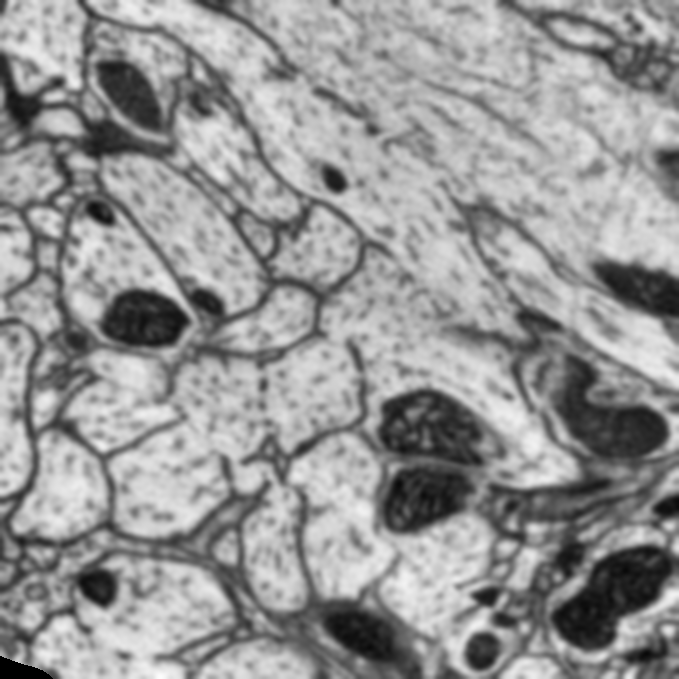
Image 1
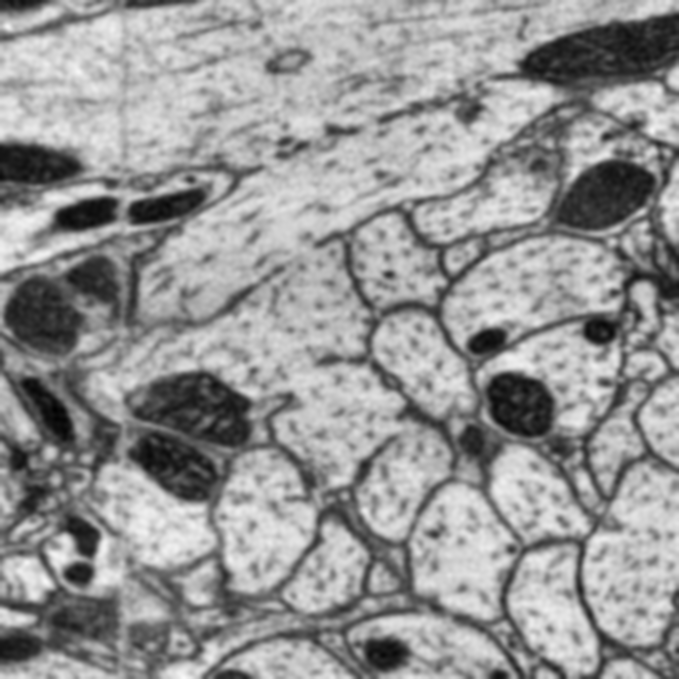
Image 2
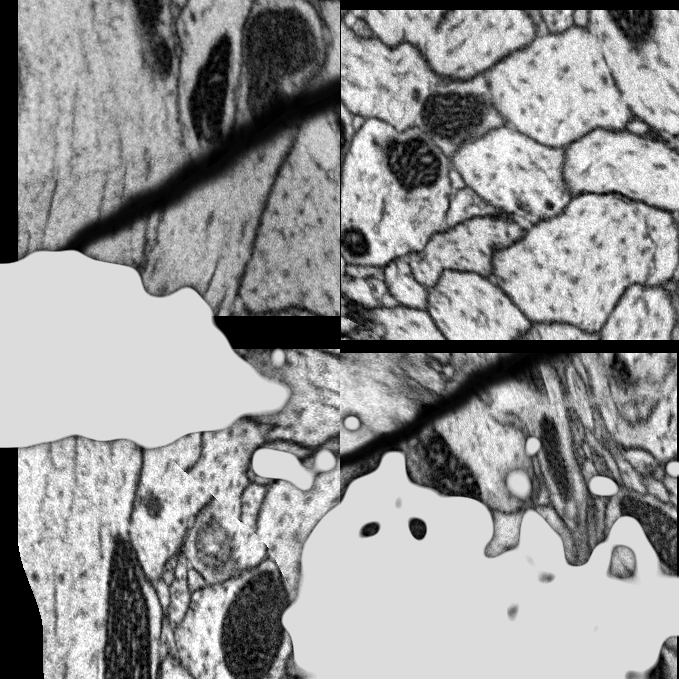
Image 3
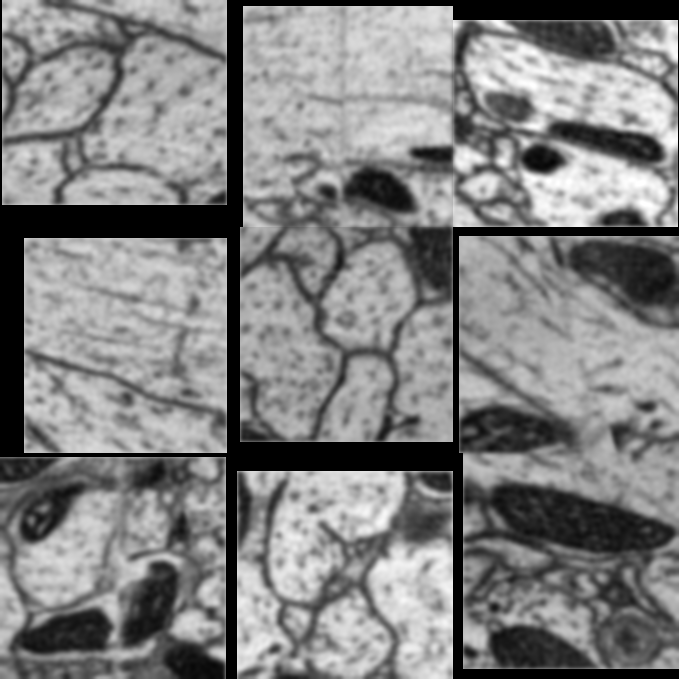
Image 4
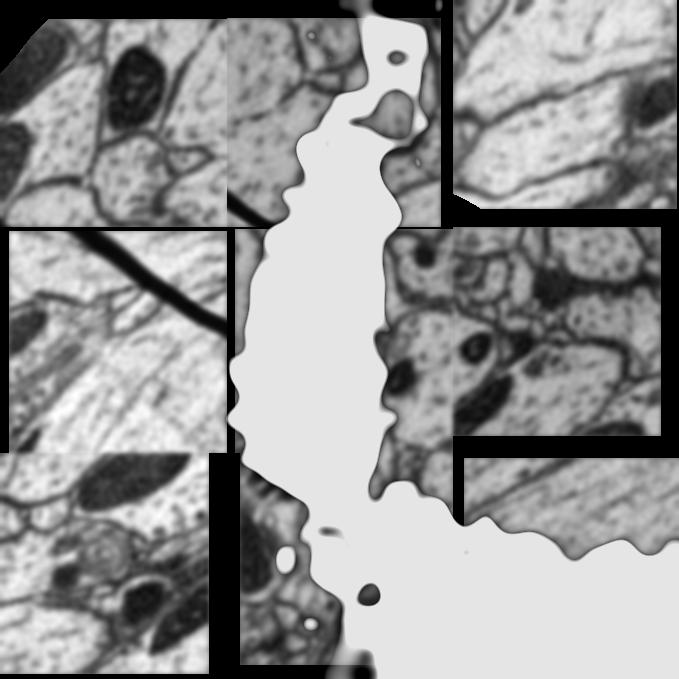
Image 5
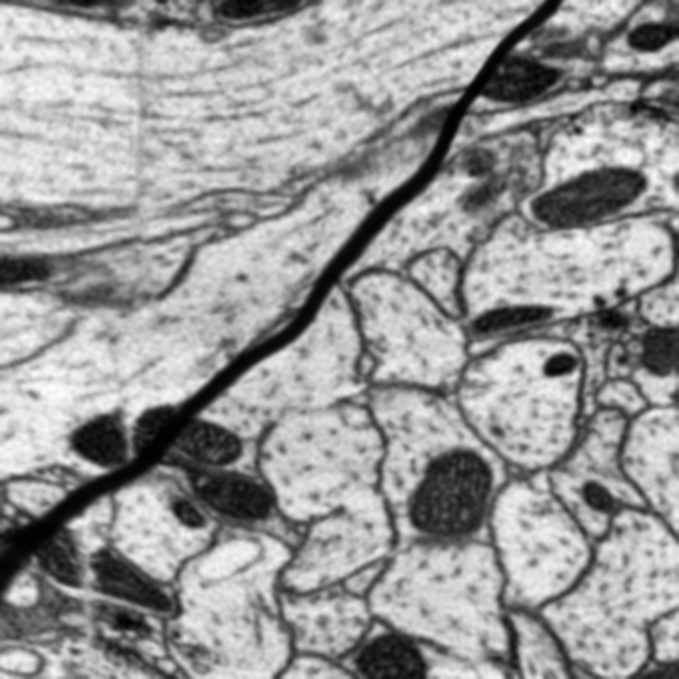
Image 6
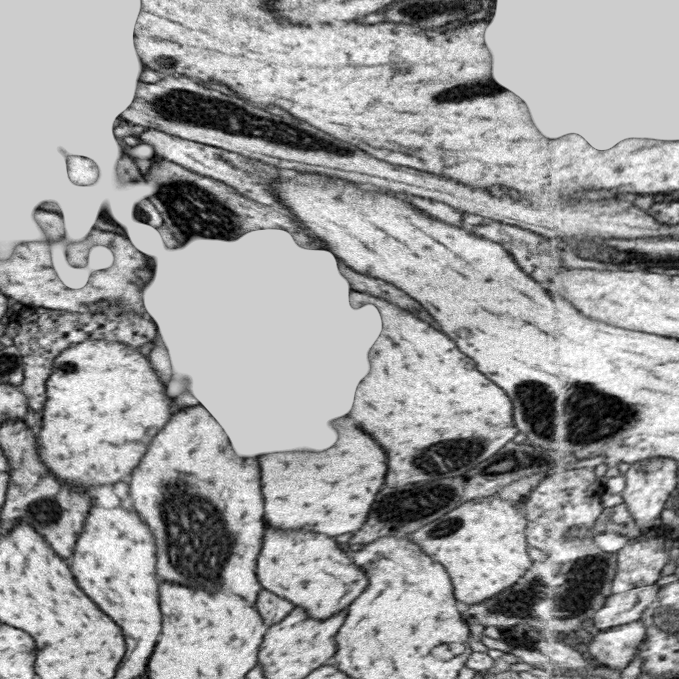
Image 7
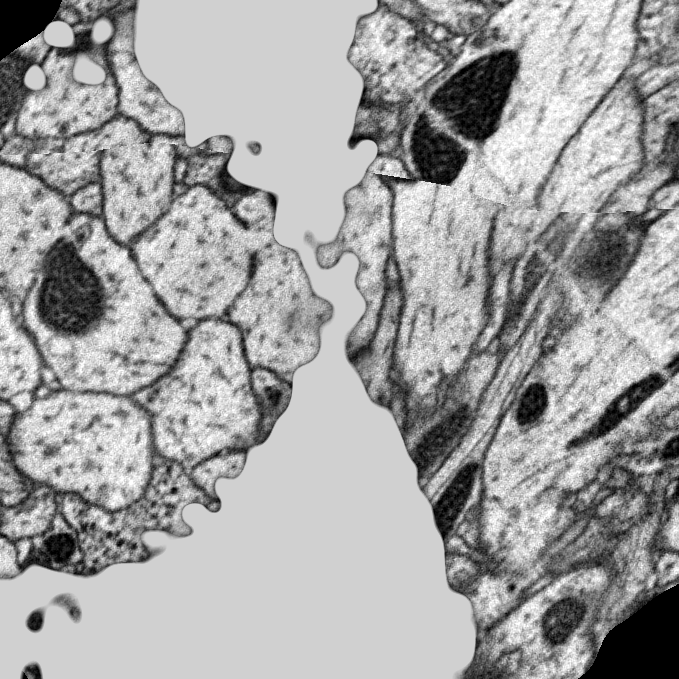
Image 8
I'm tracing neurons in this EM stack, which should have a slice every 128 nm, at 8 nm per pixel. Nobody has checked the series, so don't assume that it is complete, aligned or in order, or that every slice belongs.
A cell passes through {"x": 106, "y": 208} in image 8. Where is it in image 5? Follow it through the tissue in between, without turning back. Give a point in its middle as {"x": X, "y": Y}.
{"x": 220, "y": 191}

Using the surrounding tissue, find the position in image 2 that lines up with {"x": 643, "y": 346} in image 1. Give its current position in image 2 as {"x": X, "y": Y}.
{"x": 55, "y": 223}

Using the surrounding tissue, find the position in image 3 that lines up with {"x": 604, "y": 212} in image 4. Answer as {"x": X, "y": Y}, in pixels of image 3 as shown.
{"x": 404, "y": 186}

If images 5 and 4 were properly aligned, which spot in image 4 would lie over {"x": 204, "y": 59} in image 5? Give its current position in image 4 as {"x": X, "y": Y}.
{"x": 431, "y": 414}

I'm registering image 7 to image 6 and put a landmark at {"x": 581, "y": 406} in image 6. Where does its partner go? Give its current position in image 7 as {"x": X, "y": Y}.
{"x": 45, "y": 404}

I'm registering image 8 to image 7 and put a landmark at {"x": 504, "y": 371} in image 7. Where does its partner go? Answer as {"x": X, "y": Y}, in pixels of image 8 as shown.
{"x": 410, "y": 209}

